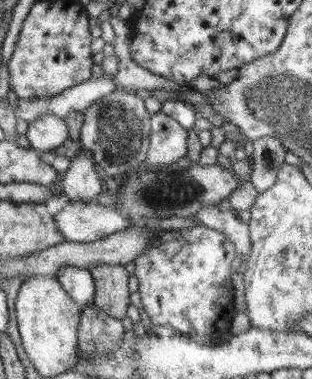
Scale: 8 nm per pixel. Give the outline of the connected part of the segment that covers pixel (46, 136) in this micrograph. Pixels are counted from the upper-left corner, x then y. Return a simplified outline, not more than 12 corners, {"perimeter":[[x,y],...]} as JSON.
{"perimeter":[[39,116],[27,128],[30,146],[51,151],[69,138],[67,124]]}

